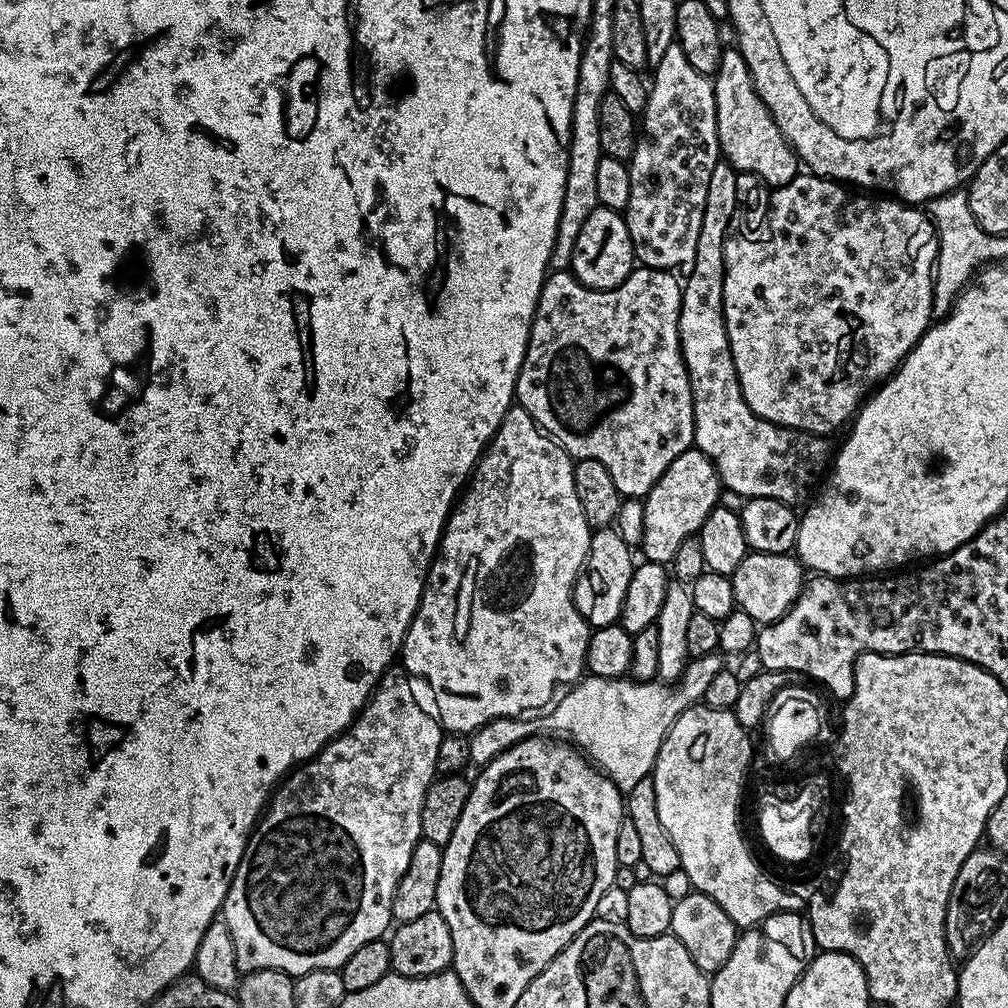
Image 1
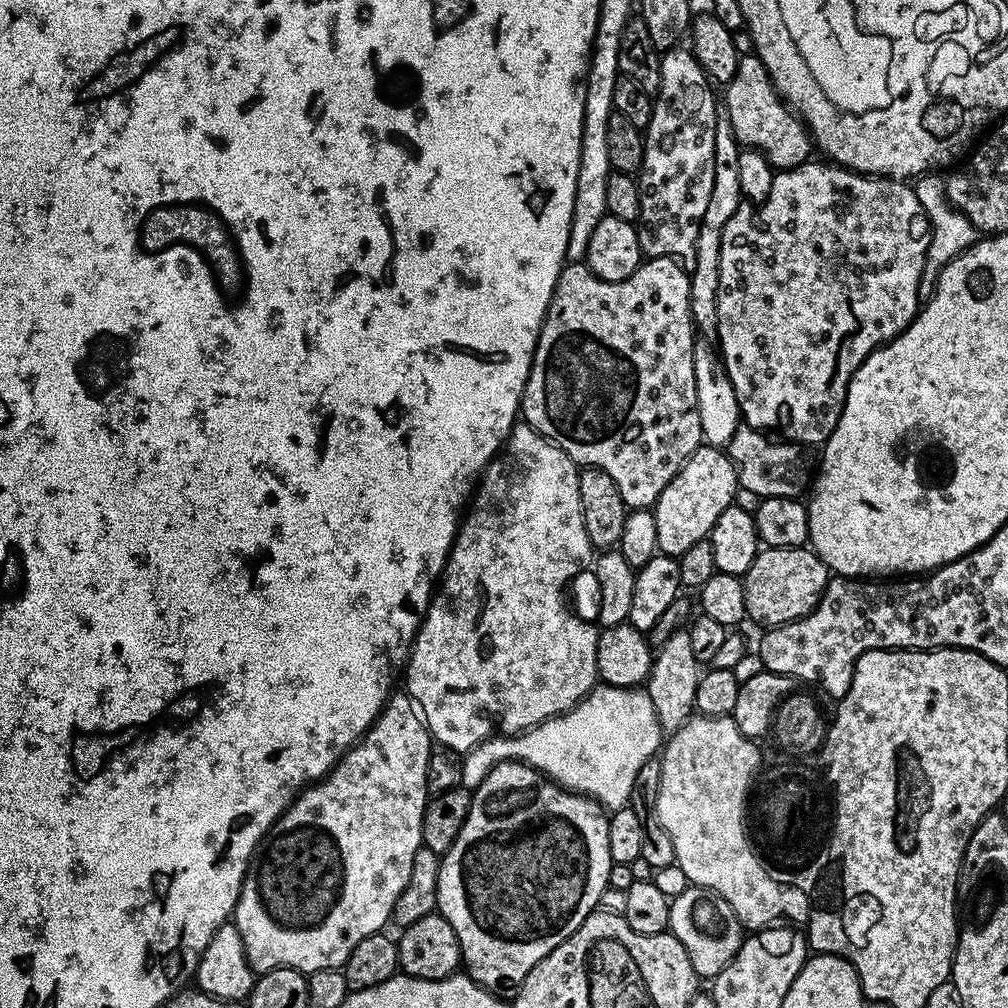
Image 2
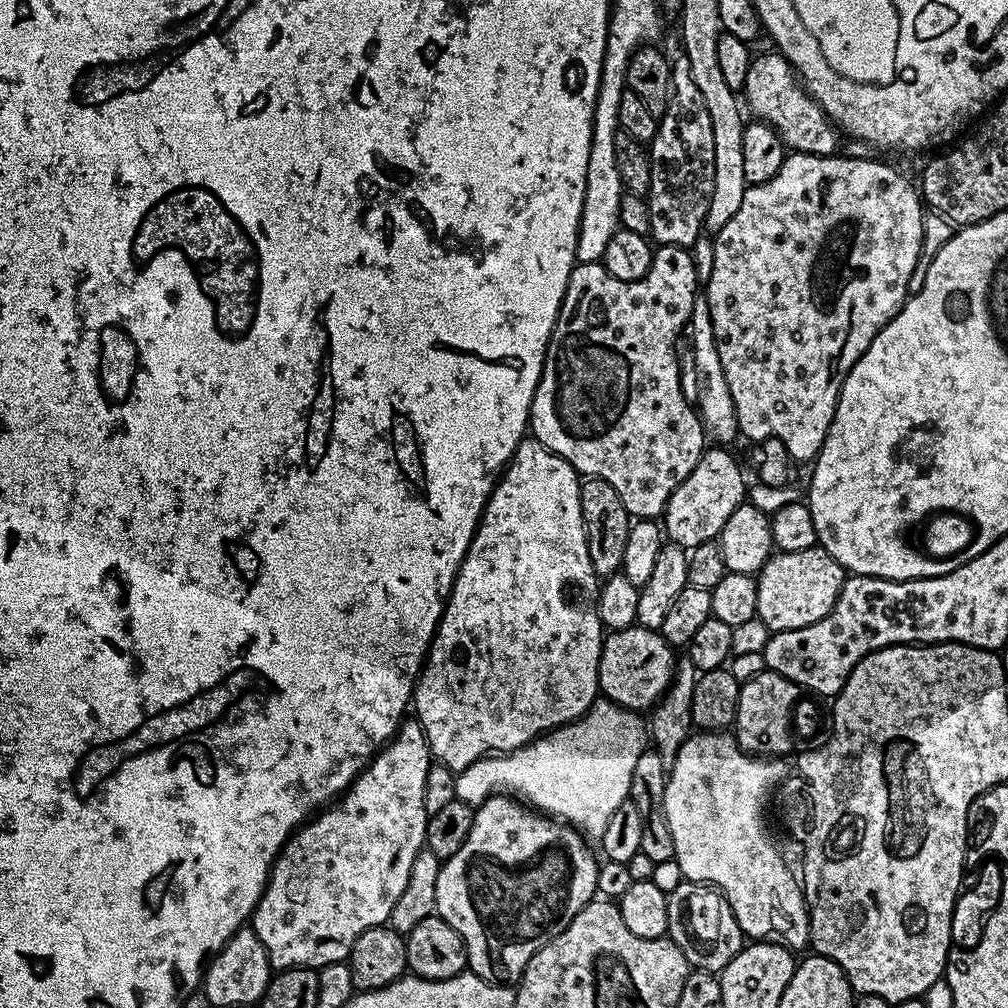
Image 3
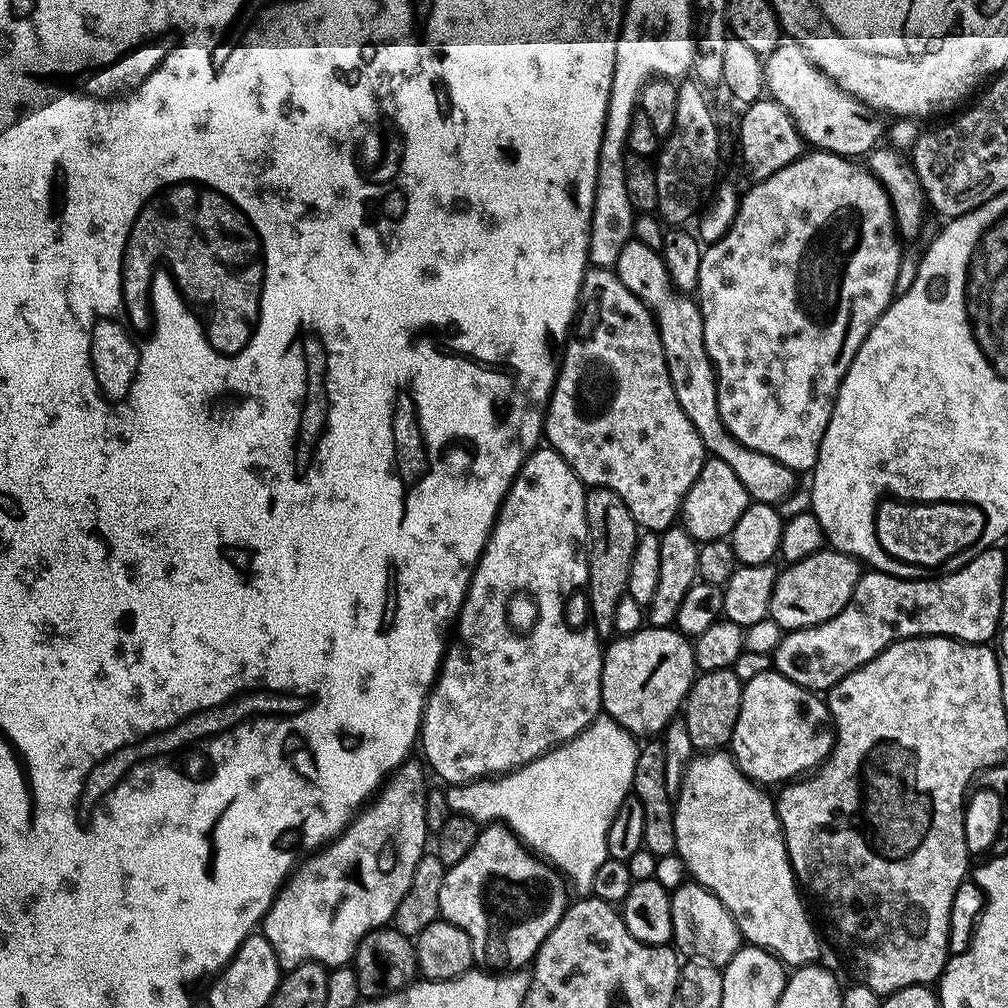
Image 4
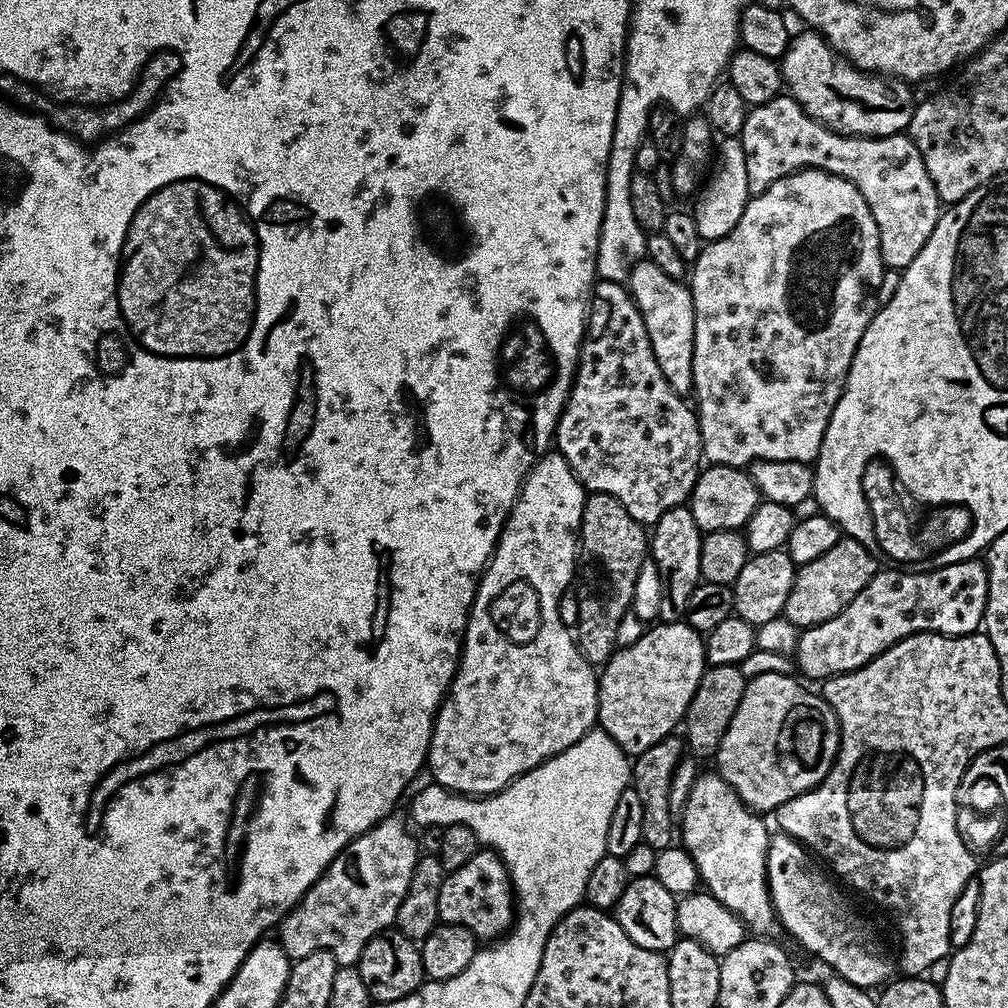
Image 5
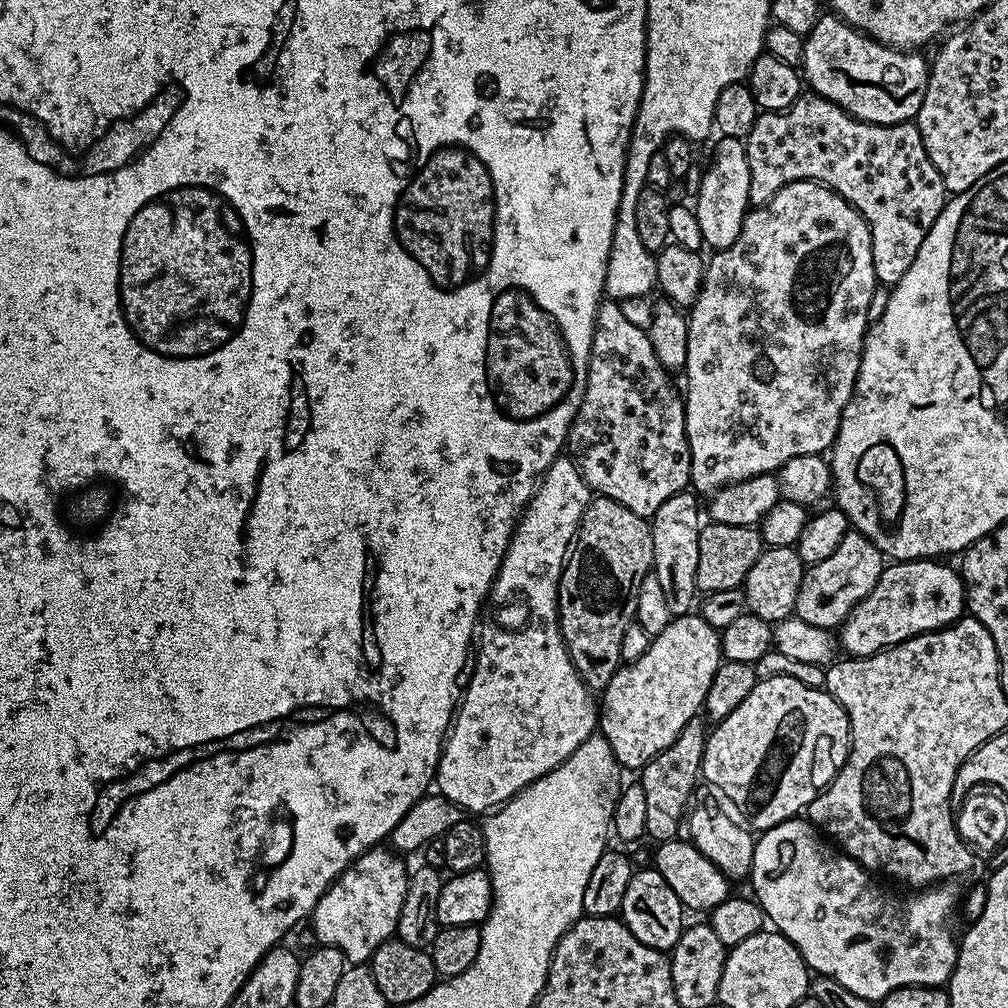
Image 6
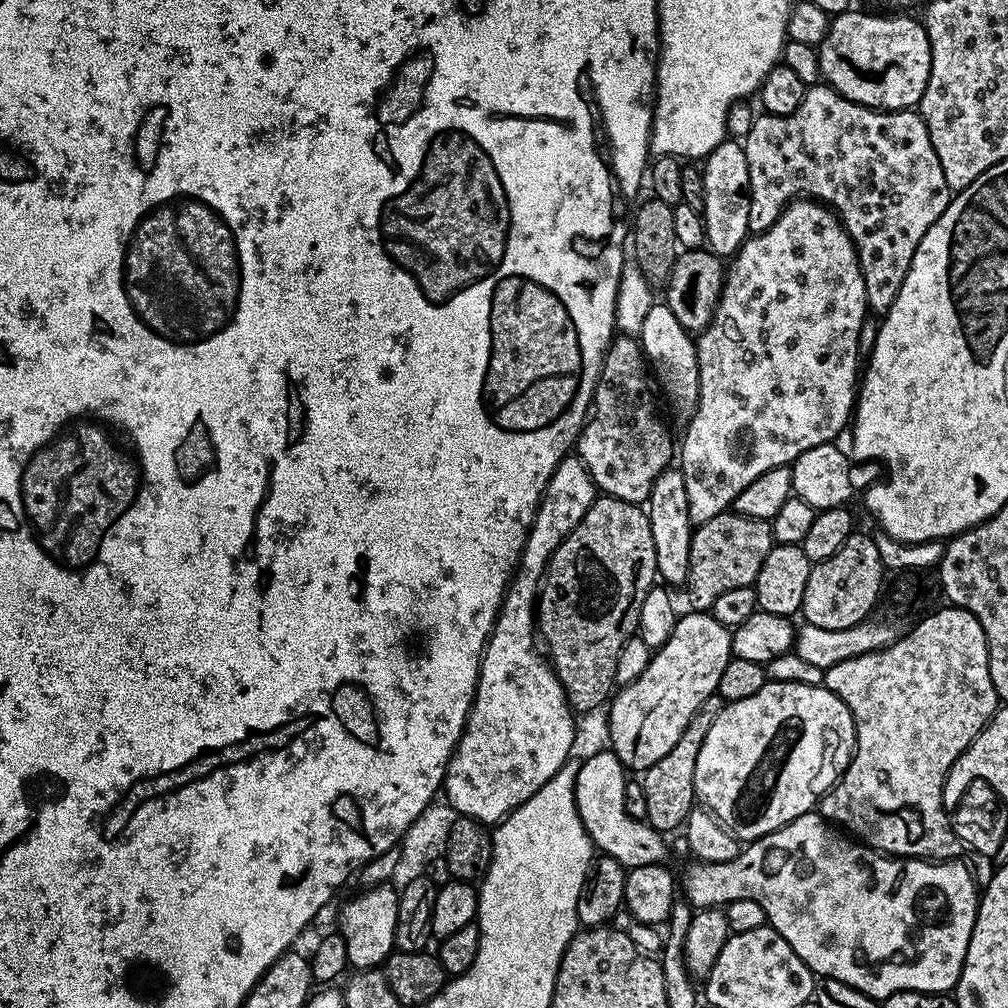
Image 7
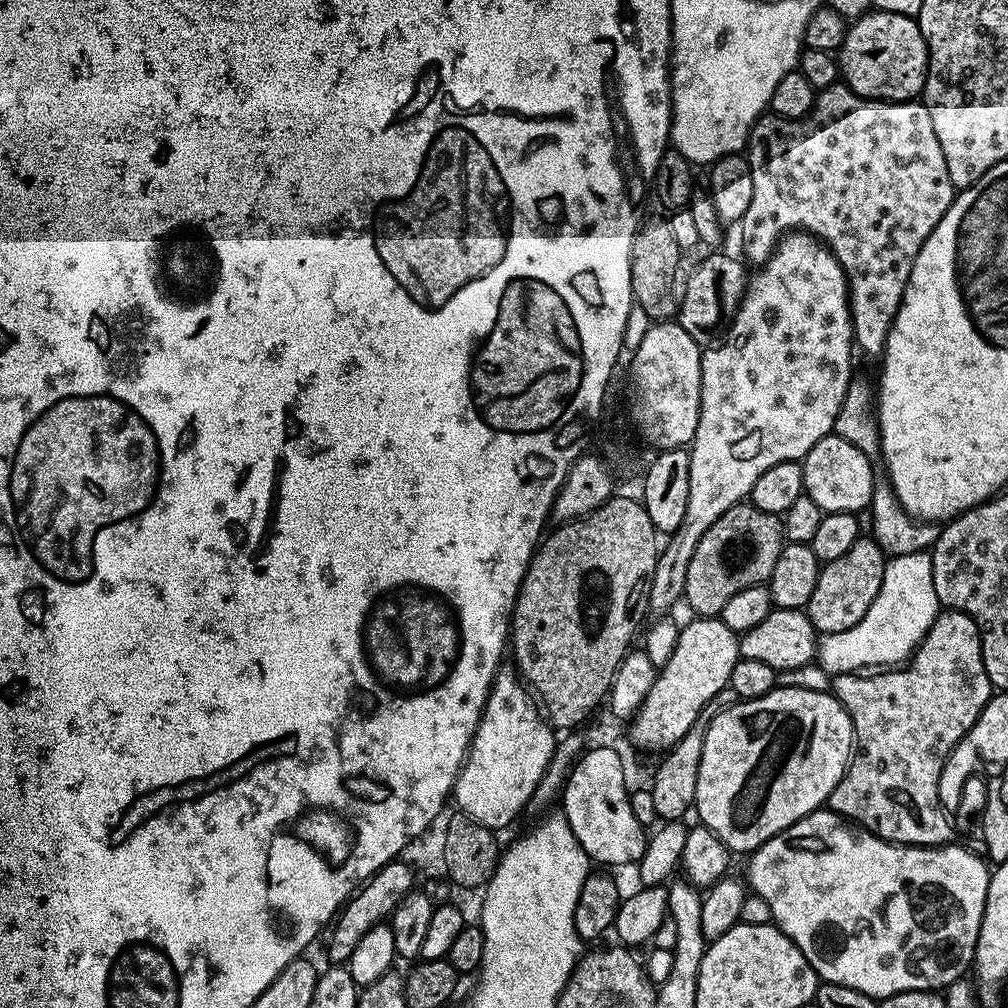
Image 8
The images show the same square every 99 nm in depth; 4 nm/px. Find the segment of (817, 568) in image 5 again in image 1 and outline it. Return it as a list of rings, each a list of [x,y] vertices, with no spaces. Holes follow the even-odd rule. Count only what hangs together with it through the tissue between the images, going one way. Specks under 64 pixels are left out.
[[[749,551],[747,556],[738,562],[738,570],[734,570],[732,585],[737,609],[745,612],[757,625],[772,624],[782,614],[790,610],[790,606],[799,598],[806,583],[806,569],[795,555],[766,554],[765,552]]]

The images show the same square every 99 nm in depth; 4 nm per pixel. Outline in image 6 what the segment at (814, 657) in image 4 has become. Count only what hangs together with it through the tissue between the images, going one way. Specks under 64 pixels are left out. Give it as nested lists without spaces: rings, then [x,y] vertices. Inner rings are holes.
[[[939,559],[902,560],[885,567],[874,590],[854,606],[838,629],[838,644],[849,657],[873,656],[924,632],[956,623],[966,612],[964,578]]]

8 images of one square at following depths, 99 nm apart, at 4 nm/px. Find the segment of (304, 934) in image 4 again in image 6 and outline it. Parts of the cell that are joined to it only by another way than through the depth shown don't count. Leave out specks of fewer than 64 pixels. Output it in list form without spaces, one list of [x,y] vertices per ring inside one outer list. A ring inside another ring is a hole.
[[[377,846],[362,853],[326,889],[310,913],[312,932],[320,939],[317,941],[321,945],[338,949],[349,965],[367,965],[374,950],[378,950],[382,942],[396,936],[398,914],[402,914],[402,902],[406,899],[410,868],[400,861],[403,859],[399,855],[385,848]]]

